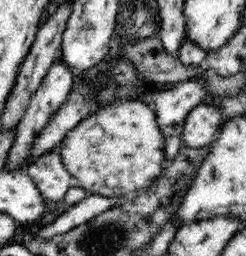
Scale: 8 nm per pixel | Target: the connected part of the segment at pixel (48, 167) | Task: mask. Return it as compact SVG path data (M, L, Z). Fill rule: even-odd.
M56 150L40 155L34 163L28 165L24 173L38 186L44 203L62 200L68 189L75 184Z

